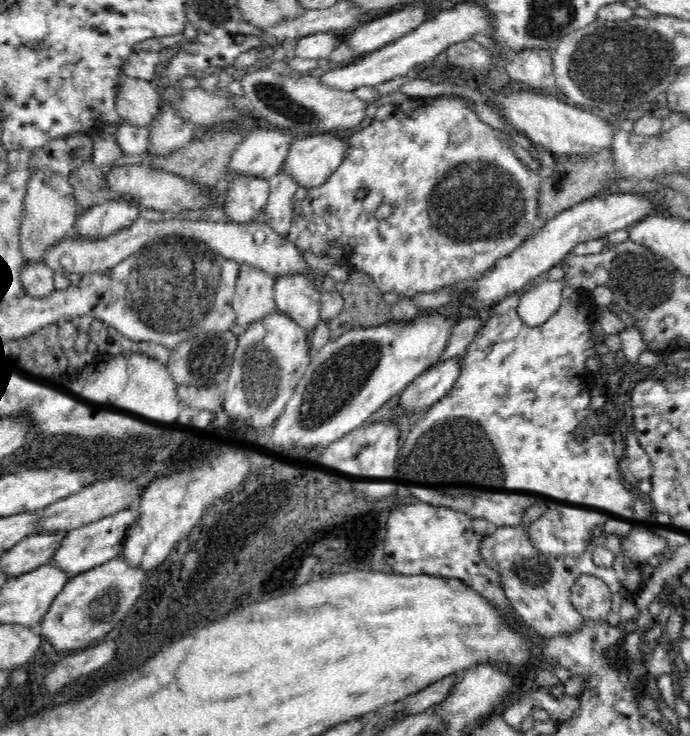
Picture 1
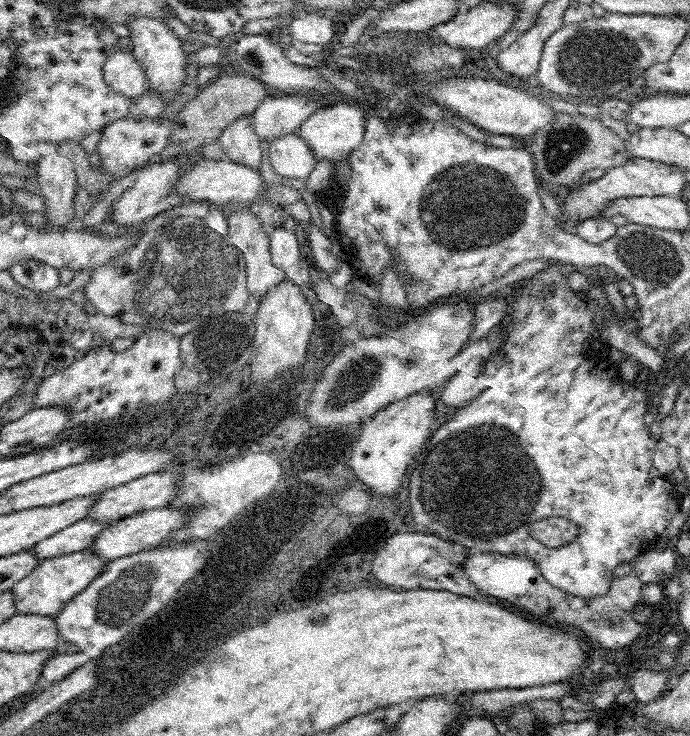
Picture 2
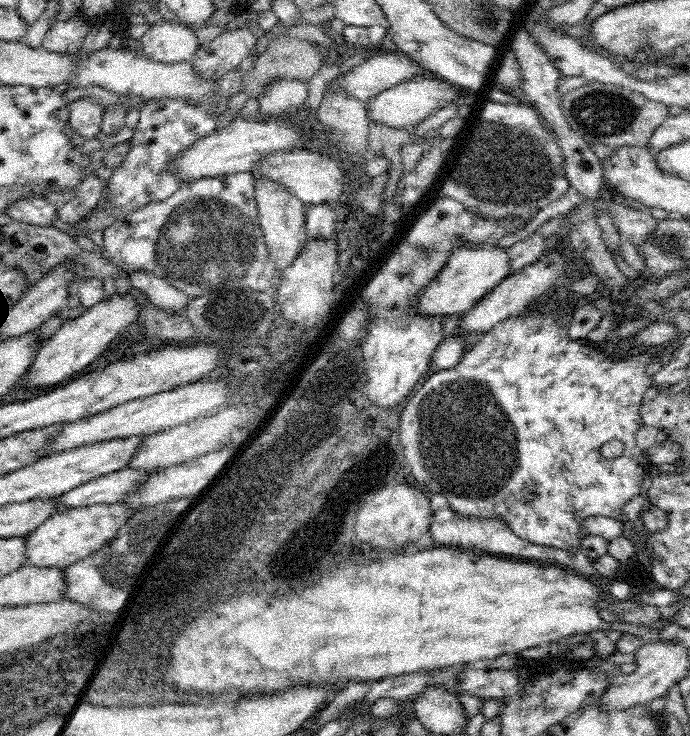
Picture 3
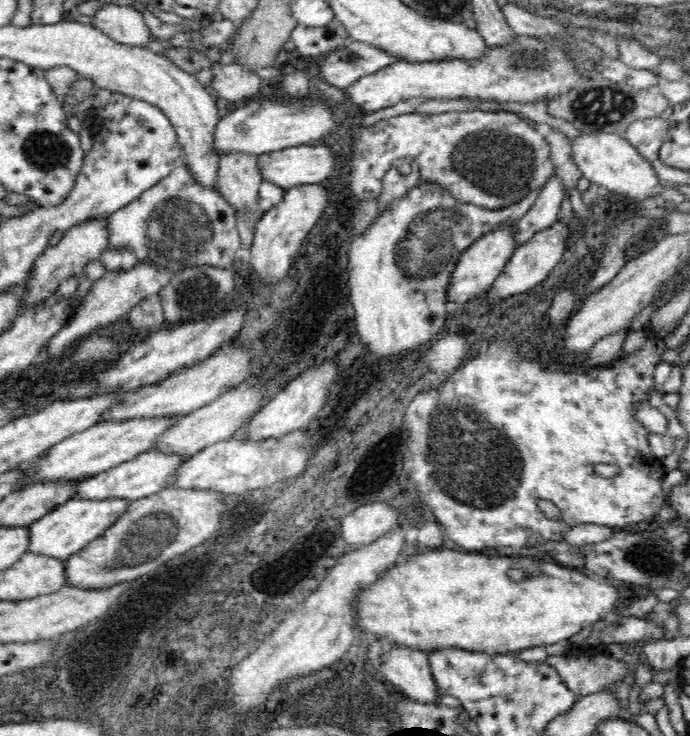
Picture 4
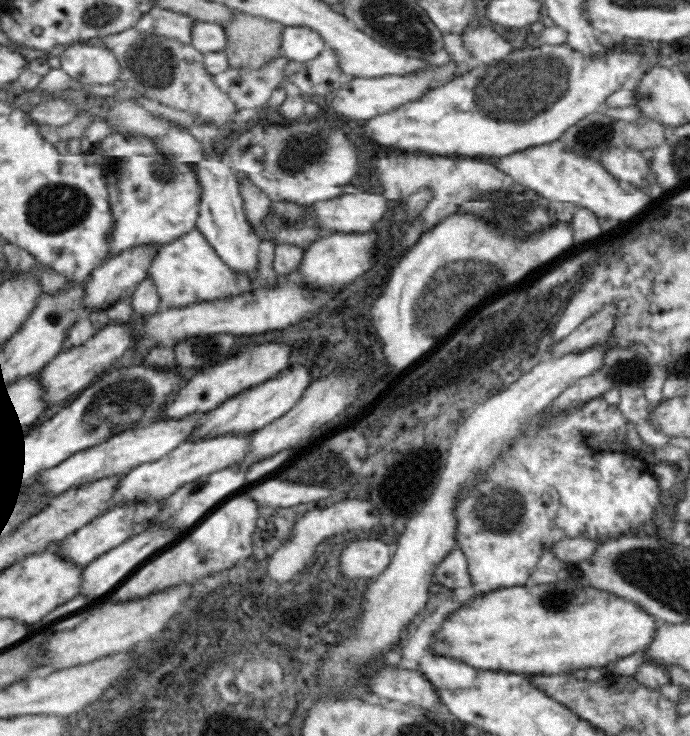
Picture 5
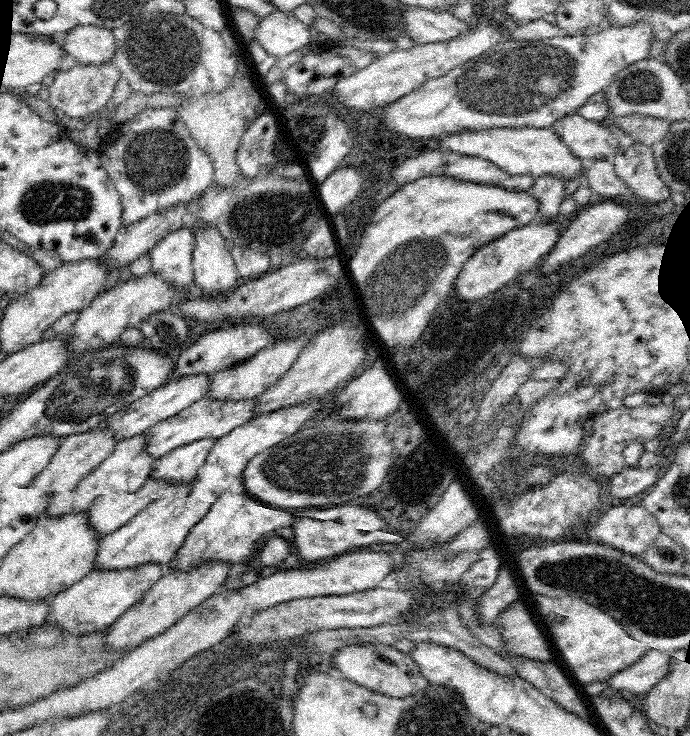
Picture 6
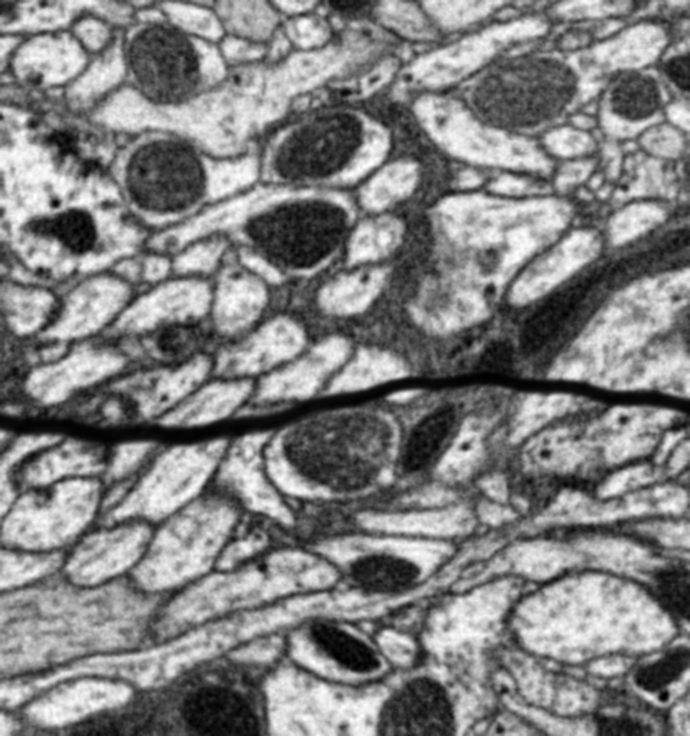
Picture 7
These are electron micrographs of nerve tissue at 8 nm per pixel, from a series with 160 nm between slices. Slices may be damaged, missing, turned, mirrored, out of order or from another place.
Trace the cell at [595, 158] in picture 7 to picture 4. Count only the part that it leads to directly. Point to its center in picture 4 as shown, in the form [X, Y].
[544, 213]

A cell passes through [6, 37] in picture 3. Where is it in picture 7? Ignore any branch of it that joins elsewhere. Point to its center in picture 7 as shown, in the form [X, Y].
[49, 60]

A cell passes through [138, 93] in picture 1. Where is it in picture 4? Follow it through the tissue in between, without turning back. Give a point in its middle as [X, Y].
[124, 24]

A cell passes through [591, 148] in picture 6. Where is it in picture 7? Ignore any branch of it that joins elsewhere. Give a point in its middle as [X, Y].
[566, 143]

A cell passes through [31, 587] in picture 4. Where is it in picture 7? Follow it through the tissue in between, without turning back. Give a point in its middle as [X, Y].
[104, 553]

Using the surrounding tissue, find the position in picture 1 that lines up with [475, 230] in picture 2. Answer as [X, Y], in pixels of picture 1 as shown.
[483, 227]

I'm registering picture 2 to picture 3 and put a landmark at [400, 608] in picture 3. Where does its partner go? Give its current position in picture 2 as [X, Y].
[416, 635]

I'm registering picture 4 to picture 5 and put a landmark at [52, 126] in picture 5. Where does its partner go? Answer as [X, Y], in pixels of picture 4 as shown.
[66, 75]

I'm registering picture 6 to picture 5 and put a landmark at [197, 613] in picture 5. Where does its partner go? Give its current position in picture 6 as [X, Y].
[205, 613]

